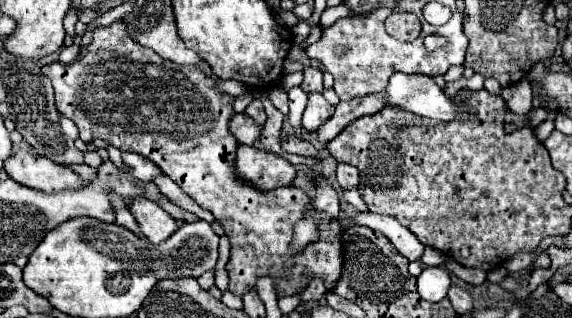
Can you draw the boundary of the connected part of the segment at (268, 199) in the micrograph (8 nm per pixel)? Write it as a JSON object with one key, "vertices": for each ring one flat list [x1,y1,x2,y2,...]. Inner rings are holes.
{"vertices":[[117,20,115,24,111,24,111,26,107,26,107,28,97,28,97,30,93,30,93,40,91,40,91,44,89,44,85,50,81,50,79,56,77,56,71,64,61,64,61,62,47,64,47,66,43,66,43,74,53,82,53,88,55,88,55,102,57,102,57,108,59,108,61,116,65,116,65,118,69,118,69,120,73,120,73,122,77,124,77,128,79,128,79,138,81,138,83,142,93,142,93,140,99,138,99,140,105,140,107,144,119,148,121,152,127,150,127,152,135,152,135,154,141,154,141,156,149,158,149,160,151,160,153,164,157,164,157,166,161,168,161,172,167,174,187,196,191,196,201,208,209,210,209,212,223,224,223,230,225,230,225,234,227,234,227,238,229,238,229,242,231,242,231,258,229,258,229,262,227,262,229,290,231,290,235,296,243,298,249,290,255,290,257,280,259,280,261,276,271,276,271,278,277,280,277,282,275,282,275,292,277,292,279,298,281,298,281,296,293,296,293,294,297,294,297,292,303,288,303,284,305,284,305,282,301,282,303,276,307,278,307,282,309,282,311,278,321,278,321,280,325,282,325,288,327,288,327,290,333,290,333,284,337,284,337,280,341,278,341,262,343,262,343,260,341,260,341,232,343,232,341,222,335,220,335,218,331,218,331,216,325,216,325,214,315,214,317,220,319,220,319,222,317,222,317,224,319,224,319,240,313,242,313,244,307,244,307,248,303,248,301,252,289,252,289,244,293,242,293,226,295,226,297,220,303,218,305,212,309,212,309,210,313,208,313,206,311,206,311,198,309,198,303,190,299,190,299,188,295,188,295,186,281,186,281,188,271,190,271,192,259,192,259,190,251,188,249,184,243,184,243,182,235,176,235,150,237,150,239,142,235,140,235,136,233,136,233,134,229,132,229,128,227,128,229,118,235,114,235,112,233,112,233,96,217,92,217,90,215,90,215,82,213,82,211,78,207,78,197,66,173,64,173,62,161,58,161,56,159,56,157,52,153,52,151,48,143,48,141,44,137,44,137,42,133,42,133,40,129,38,123,20]]}

